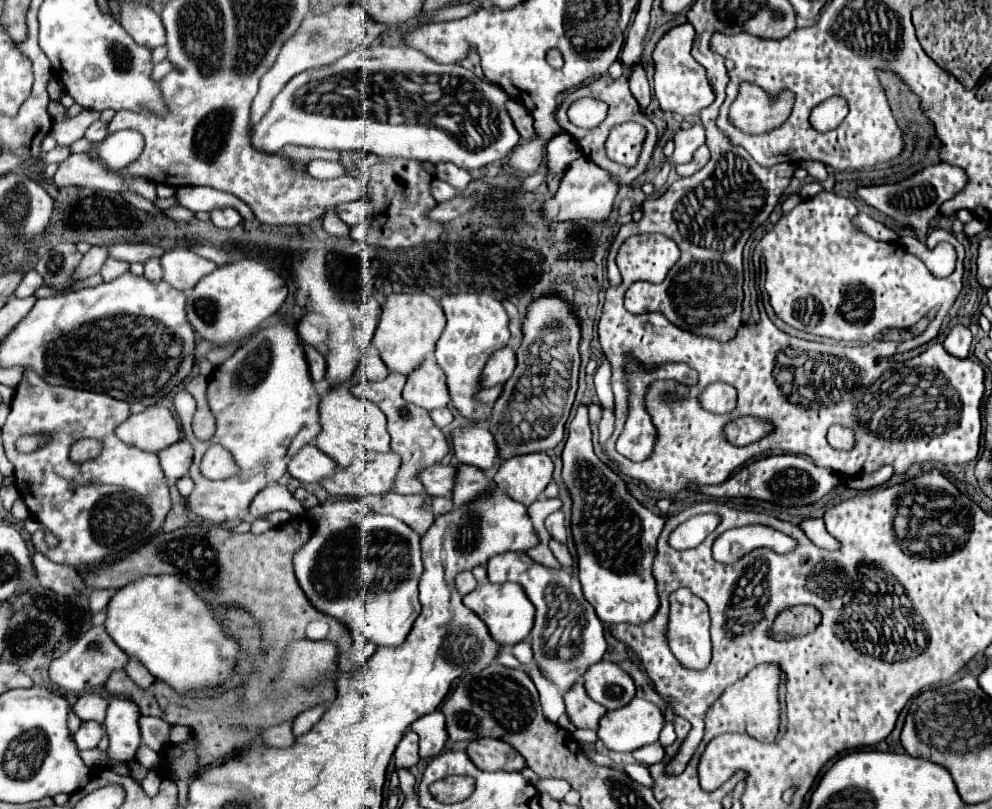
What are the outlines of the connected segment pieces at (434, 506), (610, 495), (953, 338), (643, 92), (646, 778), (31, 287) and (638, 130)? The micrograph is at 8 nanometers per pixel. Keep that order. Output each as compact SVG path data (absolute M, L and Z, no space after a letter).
M428 498L428 508L438 516L438 514L446 514L452 508L452 502L446 498Z
M584 404L578 406L568 426L562 460L562 480L572 498L572 538L578 554L578 578L584 598L594 606L604 624L642 624L650 620L658 610L652 558L666 518L642 506L628 490L622 476L594 454L588 410Z
M956 324L956 326L950 330L950 334L946 336L944 348L946 348L950 354L958 356L958 358L966 358L968 352L970 352L970 342L972 342L970 330L968 330L966 326L962 326L962 324Z
M638 64L638 66L634 66L634 68L632 68L632 74L630 74L630 90L632 90L634 98L638 100L638 104L640 104L642 112L646 112L646 108L648 108L648 104L650 104L652 94L650 94L648 78L646 78L646 72L644 72L642 64Z
M628 764L628 766L624 768L624 772L626 772L630 778L634 778L636 782L640 782L640 784L644 784L644 786L652 786L652 778L650 778L650 774L648 774L648 768L642 766L642 764Z
M31 270L25 275L14 294L18 298L31 296L43 284L43 278L35 270Z
M623 123L614 127L606 142L607 156L625 166L635 166L644 142L644 128L640 124Z

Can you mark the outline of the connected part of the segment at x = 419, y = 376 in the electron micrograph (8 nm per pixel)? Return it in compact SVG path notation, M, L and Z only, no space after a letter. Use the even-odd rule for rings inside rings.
M424 358L420 366L414 368L410 376L406 376L402 398L426 410L442 408L448 404L450 396L446 388L446 374L434 358Z

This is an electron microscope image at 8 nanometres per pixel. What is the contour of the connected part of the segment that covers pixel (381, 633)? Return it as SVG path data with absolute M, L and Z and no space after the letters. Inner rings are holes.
M346 498L324 502L308 510L314 532L310 540L294 554L296 578L308 600L324 614L334 616L346 628L362 632L378 646L398 646L408 636L414 620L420 614L418 580L422 574L420 536L402 520L372 512L364 500Z

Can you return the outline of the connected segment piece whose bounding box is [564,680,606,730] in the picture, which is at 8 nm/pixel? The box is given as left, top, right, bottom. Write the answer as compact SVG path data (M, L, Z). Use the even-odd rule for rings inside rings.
M582 680L578 684L574 684L574 688L570 692L564 694L564 704L566 704L568 718L576 728L596 730L600 716L606 712L606 708L602 708L598 702L590 700L590 696L586 696L586 692L582 688Z

